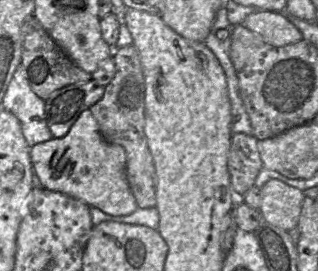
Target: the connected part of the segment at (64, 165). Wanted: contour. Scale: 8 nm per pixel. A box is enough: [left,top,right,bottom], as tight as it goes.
[30,110,138,216]

